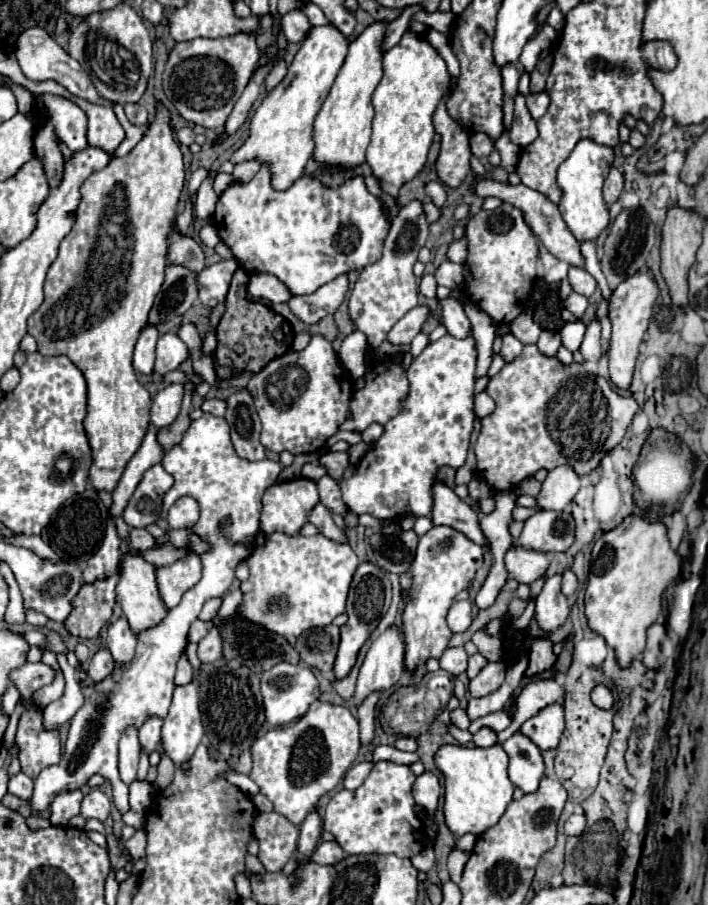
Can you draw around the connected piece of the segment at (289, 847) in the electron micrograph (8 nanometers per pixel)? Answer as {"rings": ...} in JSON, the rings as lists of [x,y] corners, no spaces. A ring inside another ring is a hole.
{"rings":[[[258,812],[254,834],[260,842],[258,858],[268,872],[280,872],[292,858],[298,840],[298,828],[278,812]]]}

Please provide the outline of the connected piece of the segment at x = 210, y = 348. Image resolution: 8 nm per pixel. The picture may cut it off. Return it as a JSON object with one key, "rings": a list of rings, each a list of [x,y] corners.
{"rings":[[[210,330],[210,332],[206,332],[206,336],[204,336],[204,340],[202,340],[200,352],[202,352],[204,356],[212,356],[214,350],[216,350],[216,334]]]}

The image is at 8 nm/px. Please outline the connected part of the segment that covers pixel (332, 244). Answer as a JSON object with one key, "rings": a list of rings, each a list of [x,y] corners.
{"rings":[[[264,164],[250,182],[232,182],[220,194],[214,212],[214,224],[222,242],[232,250],[234,258],[248,274],[274,274],[296,296],[312,294],[336,276],[348,274],[352,270],[360,272],[362,268],[378,262],[382,254],[382,242],[390,228],[384,204],[380,198],[368,192],[362,176],[352,176],[340,186],[330,188],[324,186],[316,176],[302,174],[288,190],[274,190],[268,164]]]}

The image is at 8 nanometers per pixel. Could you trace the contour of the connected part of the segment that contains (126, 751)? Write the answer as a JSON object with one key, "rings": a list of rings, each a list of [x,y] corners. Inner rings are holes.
{"rings":[[[128,726],[120,738],[120,778],[130,784],[136,780],[136,770],[138,770],[138,752],[140,752],[140,742],[138,742],[138,728]]]}

